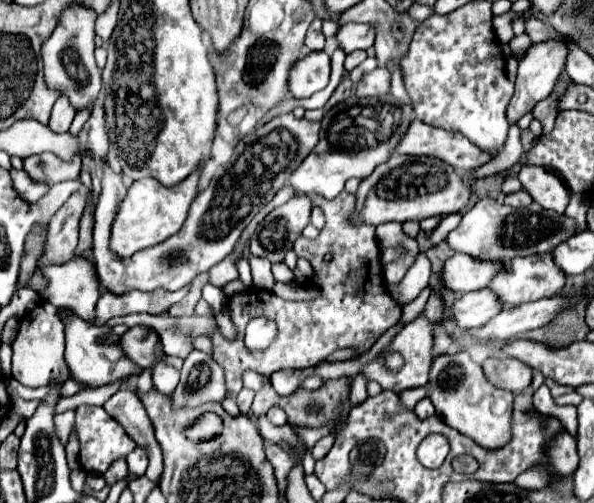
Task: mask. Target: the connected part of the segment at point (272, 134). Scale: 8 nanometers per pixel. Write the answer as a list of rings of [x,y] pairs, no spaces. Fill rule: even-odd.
[[[287,113],[245,135],[235,147],[231,159],[217,167],[209,187],[191,203],[183,227],[163,243],[157,243],[145,251],[137,251],[129,259],[121,259],[109,251],[111,223],[121,197],[125,197],[127,193],[127,187],[121,187],[119,175],[109,167],[107,161],[103,161],[103,191],[95,209],[93,231],[93,259],[101,287],[113,295],[125,295],[133,289],[177,291],[183,285],[191,283],[195,275],[209,271],[213,265],[223,261],[235,249],[239,235],[247,227],[247,223],[265,203],[275,197],[275,193],[287,183],[291,173],[313,151],[319,141],[319,131],[319,121],[313,123],[305,117],[295,119],[291,113]]]

